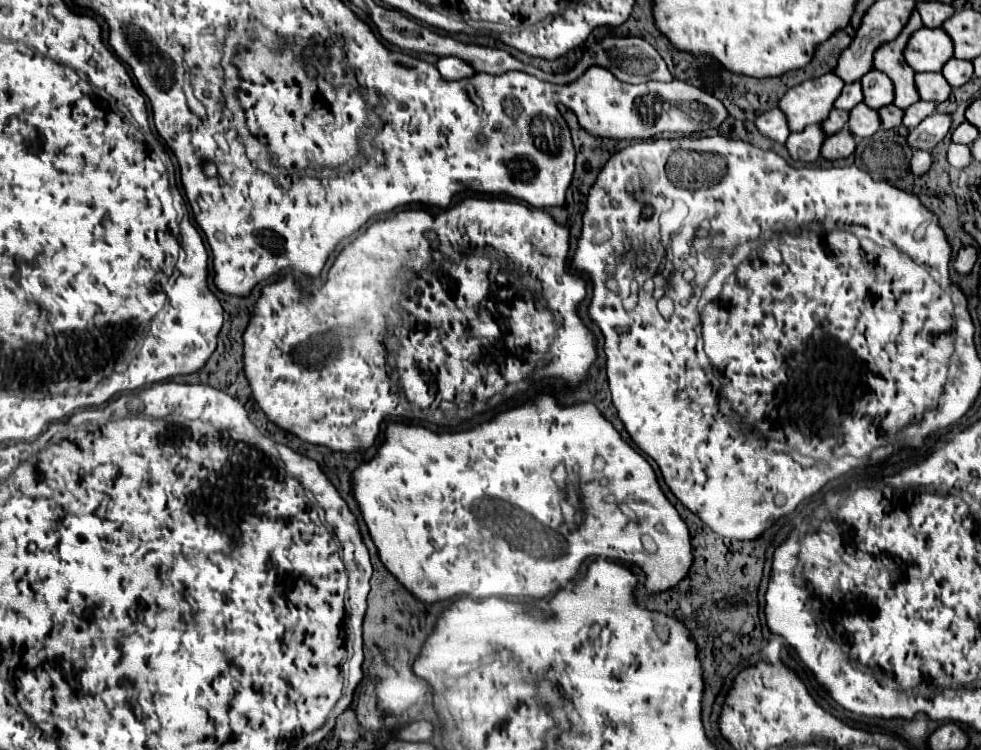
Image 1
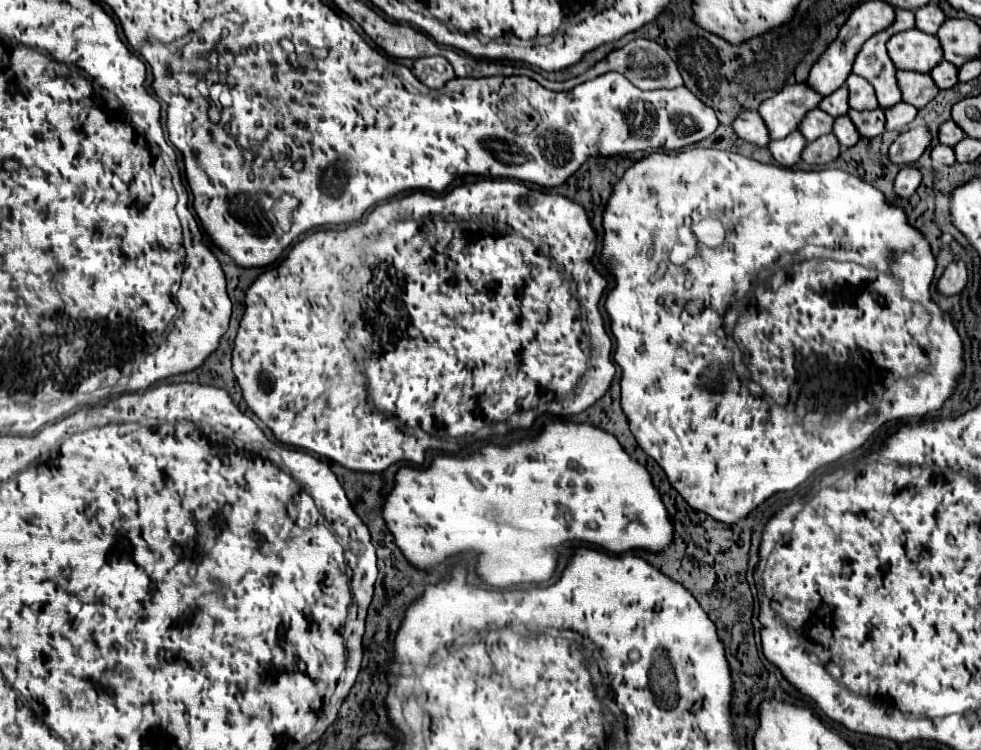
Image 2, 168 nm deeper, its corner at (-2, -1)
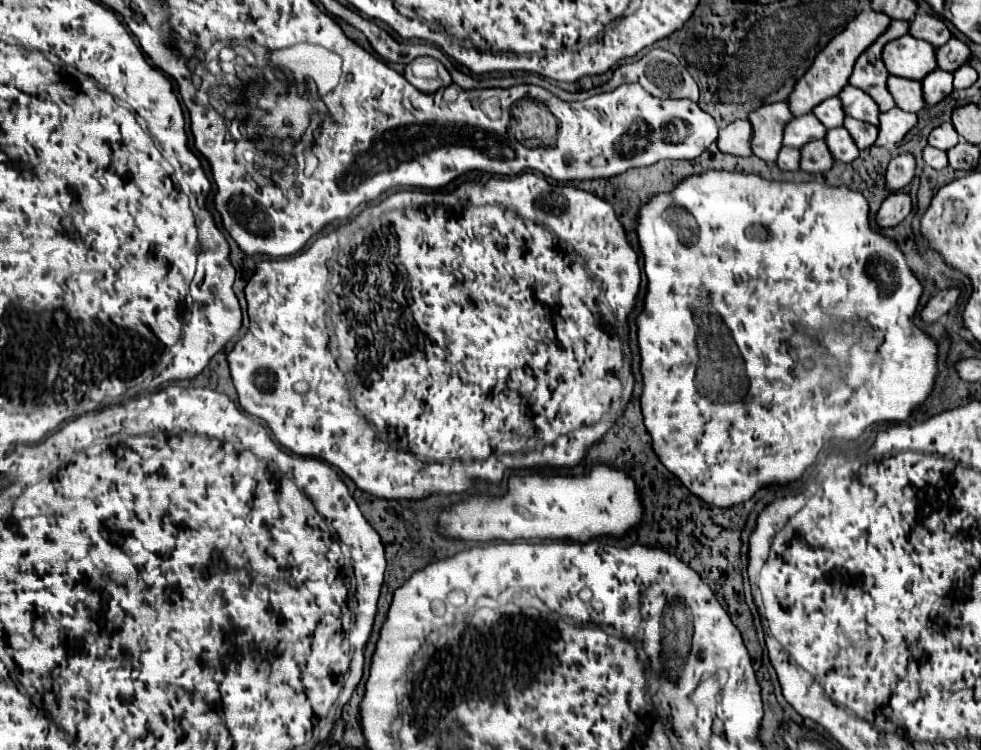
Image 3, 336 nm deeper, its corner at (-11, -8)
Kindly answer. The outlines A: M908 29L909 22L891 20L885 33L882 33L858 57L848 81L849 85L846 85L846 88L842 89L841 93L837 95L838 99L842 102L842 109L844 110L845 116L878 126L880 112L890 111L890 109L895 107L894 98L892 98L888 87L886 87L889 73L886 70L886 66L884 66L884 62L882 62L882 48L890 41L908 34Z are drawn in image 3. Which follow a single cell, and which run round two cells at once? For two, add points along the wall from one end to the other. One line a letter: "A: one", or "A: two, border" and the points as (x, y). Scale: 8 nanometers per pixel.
A: two, border (849, 84), (863, 90), (880, 111)

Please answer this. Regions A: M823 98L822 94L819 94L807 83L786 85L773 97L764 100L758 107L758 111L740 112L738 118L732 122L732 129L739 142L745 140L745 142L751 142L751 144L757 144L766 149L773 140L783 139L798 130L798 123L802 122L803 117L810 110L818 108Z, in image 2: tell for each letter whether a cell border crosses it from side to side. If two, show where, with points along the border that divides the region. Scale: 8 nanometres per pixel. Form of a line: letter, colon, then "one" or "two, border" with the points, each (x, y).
A: two, border (758, 111), (768, 129), (771, 141)

